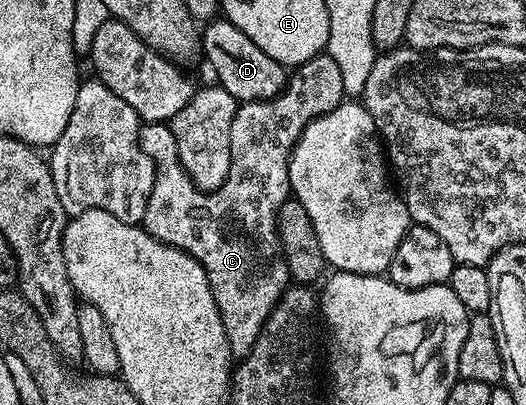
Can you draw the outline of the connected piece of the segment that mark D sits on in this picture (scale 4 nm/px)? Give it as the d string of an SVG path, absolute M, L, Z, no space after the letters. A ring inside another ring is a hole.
M226 18L216 19L204 27L201 46L218 78L218 85L236 101L272 100L286 87L287 73L284 65L269 58L251 38L237 30Z

